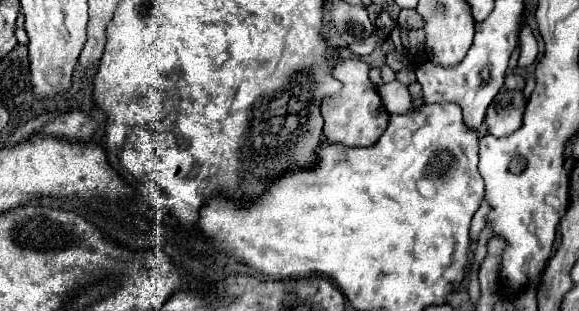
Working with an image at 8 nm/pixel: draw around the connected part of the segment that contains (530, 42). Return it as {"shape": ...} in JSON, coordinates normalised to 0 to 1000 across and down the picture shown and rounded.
{"shape":[[[912,84],[902,90],[898,103],[898,186],[895,186],[895,212],[908,219],[915,212],[929,180],[929,135],[919,109],[919,96]]]}

